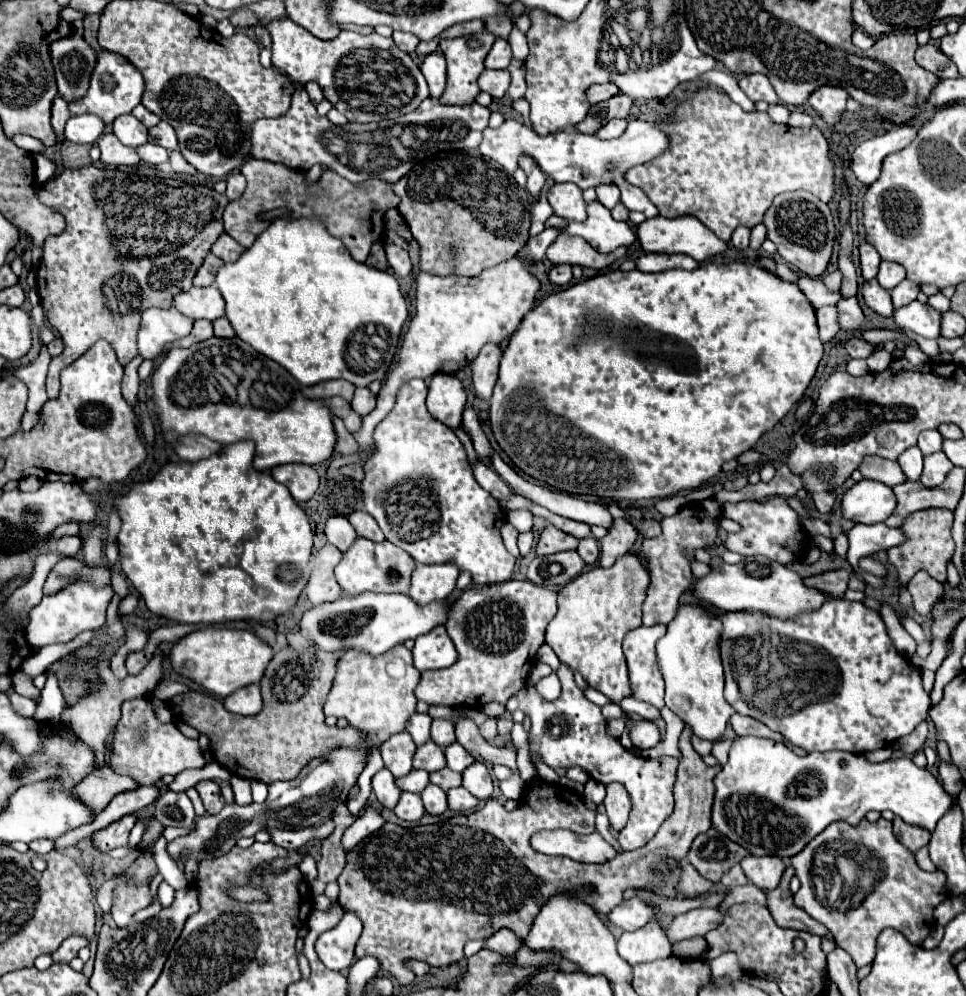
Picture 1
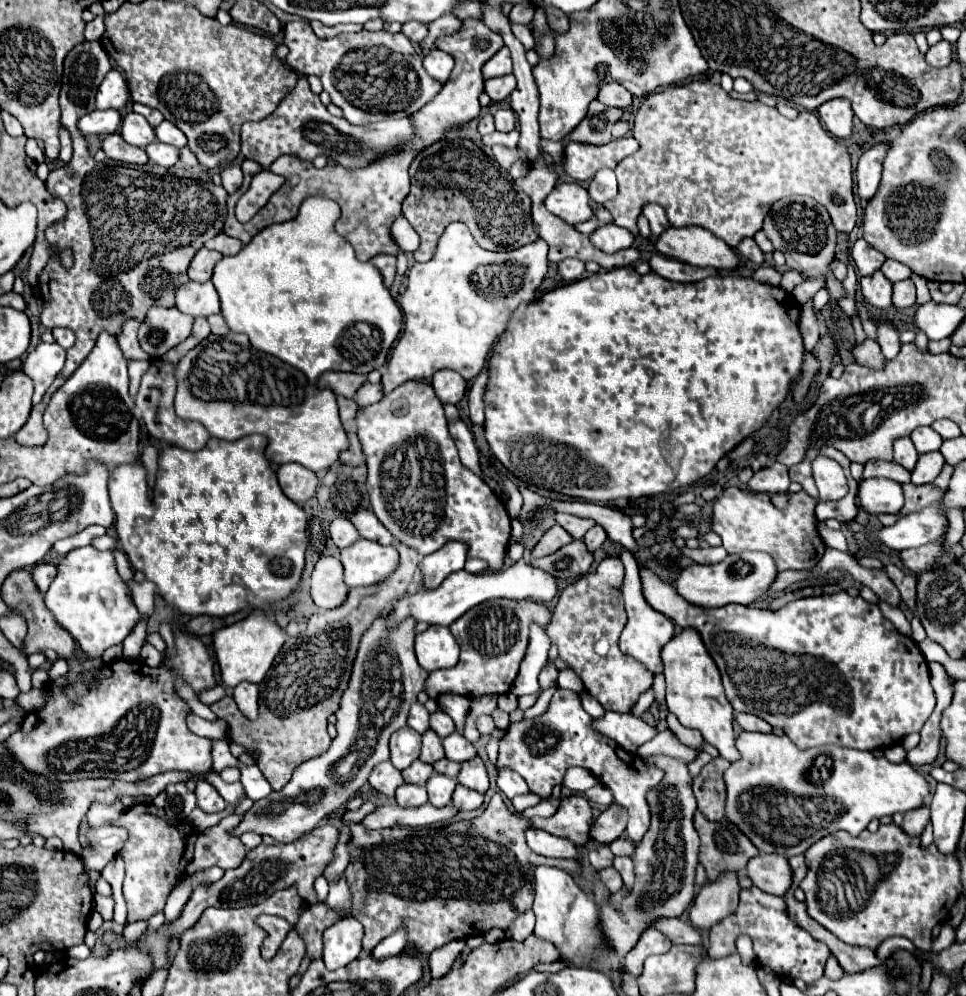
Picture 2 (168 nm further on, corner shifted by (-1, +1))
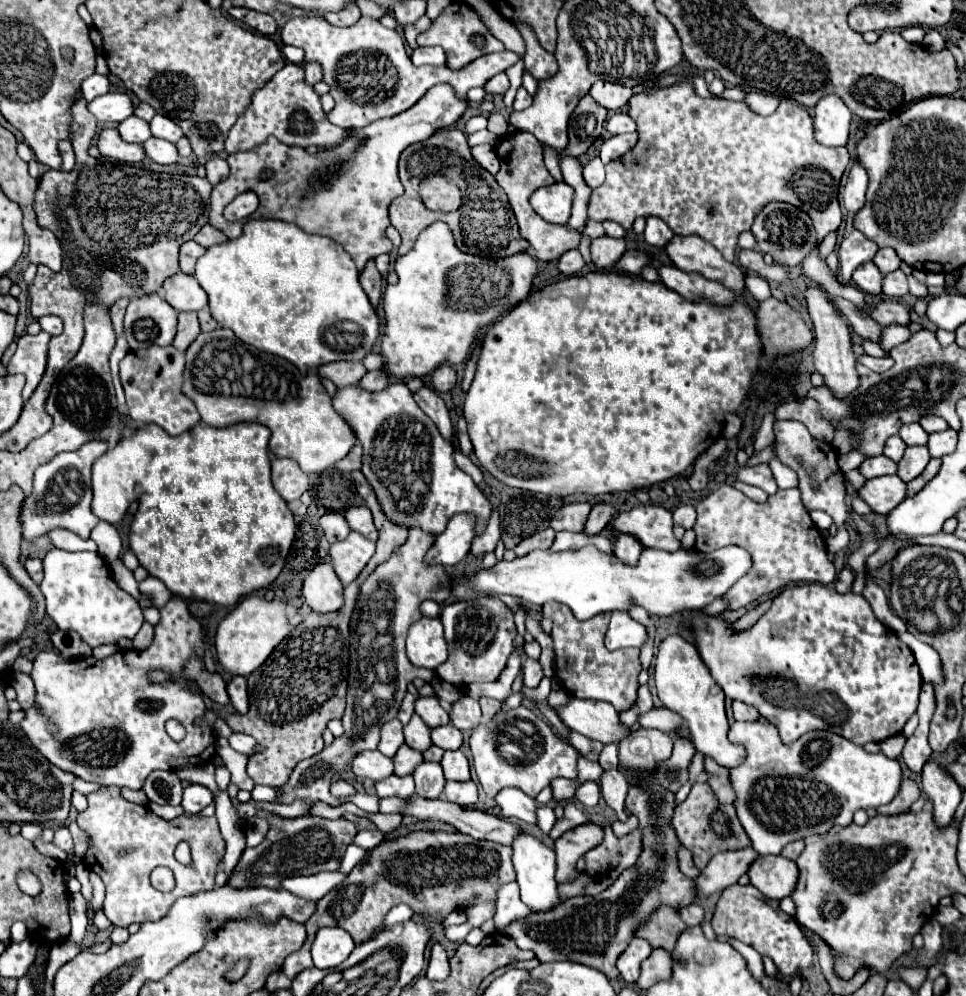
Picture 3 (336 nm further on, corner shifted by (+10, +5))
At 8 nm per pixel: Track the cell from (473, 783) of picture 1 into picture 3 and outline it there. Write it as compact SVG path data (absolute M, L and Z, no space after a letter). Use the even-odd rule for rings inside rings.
M445 751L441 759L441 767L445 771L445 779L449 781L469 781L469 761L467 757L457 751Z

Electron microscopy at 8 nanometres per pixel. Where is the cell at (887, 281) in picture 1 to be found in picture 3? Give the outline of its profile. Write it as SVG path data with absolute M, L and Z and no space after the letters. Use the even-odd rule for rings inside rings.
M883 247L883 249L879 249L879 251L877 251L877 255L875 255L873 263L879 267L879 271L881 271L883 275L887 275L887 273L891 273L891 271L899 269L901 259L897 257L897 253L895 253L891 247Z

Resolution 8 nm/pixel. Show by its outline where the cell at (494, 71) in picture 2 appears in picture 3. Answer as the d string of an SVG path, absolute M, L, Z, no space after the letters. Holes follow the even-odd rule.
M323 15L293 17L281 29L281 37L285 45L305 49L305 61L317 61L323 65L323 81L329 83L335 99L335 107L327 113L327 119L341 129L361 129L377 119L395 117L413 107L437 83L451 85L455 95L465 99L471 87L485 87L493 75L503 73L519 61L515 53L503 51L479 57L459 71L453 71L447 65L415 67L405 53L403 37L371 17L361 17L355 25L343 29L329 25ZM389 65L397 71L395 87L389 87Z

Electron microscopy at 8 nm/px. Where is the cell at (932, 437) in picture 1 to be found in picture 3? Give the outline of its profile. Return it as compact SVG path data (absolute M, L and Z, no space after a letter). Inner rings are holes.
M909 423L903 425L899 431L899 437L907 443L907 445L927 445L927 433L923 431L923 427L919 423Z

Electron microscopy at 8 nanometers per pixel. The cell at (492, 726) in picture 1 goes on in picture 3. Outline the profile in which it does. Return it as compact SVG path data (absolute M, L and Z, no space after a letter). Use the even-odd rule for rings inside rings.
M461 695L455 703L451 703L449 719L451 719L451 725L455 725L457 729L471 731L477 723L481 723L479 701L469 695Z

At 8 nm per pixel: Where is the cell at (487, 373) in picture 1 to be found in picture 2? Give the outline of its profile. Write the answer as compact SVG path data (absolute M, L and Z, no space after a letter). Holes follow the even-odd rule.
M478 375L468 393L468 407L472 423L484 423L484 391L488 385L488 375Z

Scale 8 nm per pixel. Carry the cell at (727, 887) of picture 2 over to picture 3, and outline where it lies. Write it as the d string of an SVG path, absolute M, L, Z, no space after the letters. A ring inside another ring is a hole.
M753 847L737 849L737 851L723 851L717 853L709 865L701 871L701 875L695 879L695 887L699 895L713 895L717 891L727 889L729 885L737 883L741 875L747 873L749 865L759 857L759 853Z

